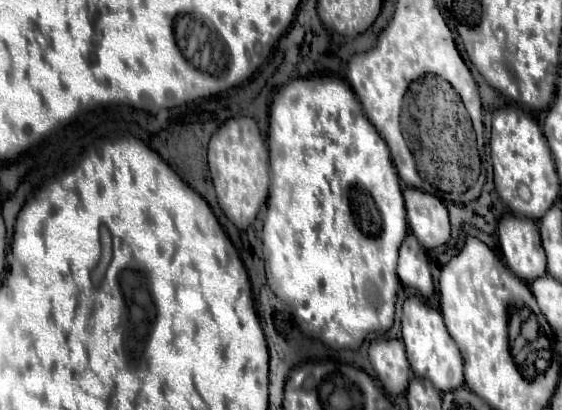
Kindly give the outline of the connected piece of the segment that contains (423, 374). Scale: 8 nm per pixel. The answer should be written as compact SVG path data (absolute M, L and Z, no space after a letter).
M409 296L403 304L401 326L403 326L403 344L407 360L417 378L429 380L441 392L451 392L463 386L463 360L453 338L447 334L439 310L425 306L425 302L421 302L419 296Z

